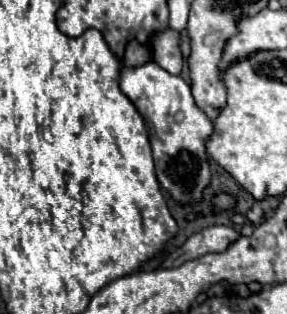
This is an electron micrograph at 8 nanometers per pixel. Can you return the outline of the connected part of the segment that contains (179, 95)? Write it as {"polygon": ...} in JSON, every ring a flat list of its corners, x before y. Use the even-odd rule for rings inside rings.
{"polygon":[[148,61,138,67,122,67,120,89,146,121,158,183,168,189,178,203,202,199,204,189,210,183,210,165,204,141,212,135,212,121,196,105,190,85,180,75,172,75,162,69,156,61],[174,115,178,115,180,121,176,121]]}

